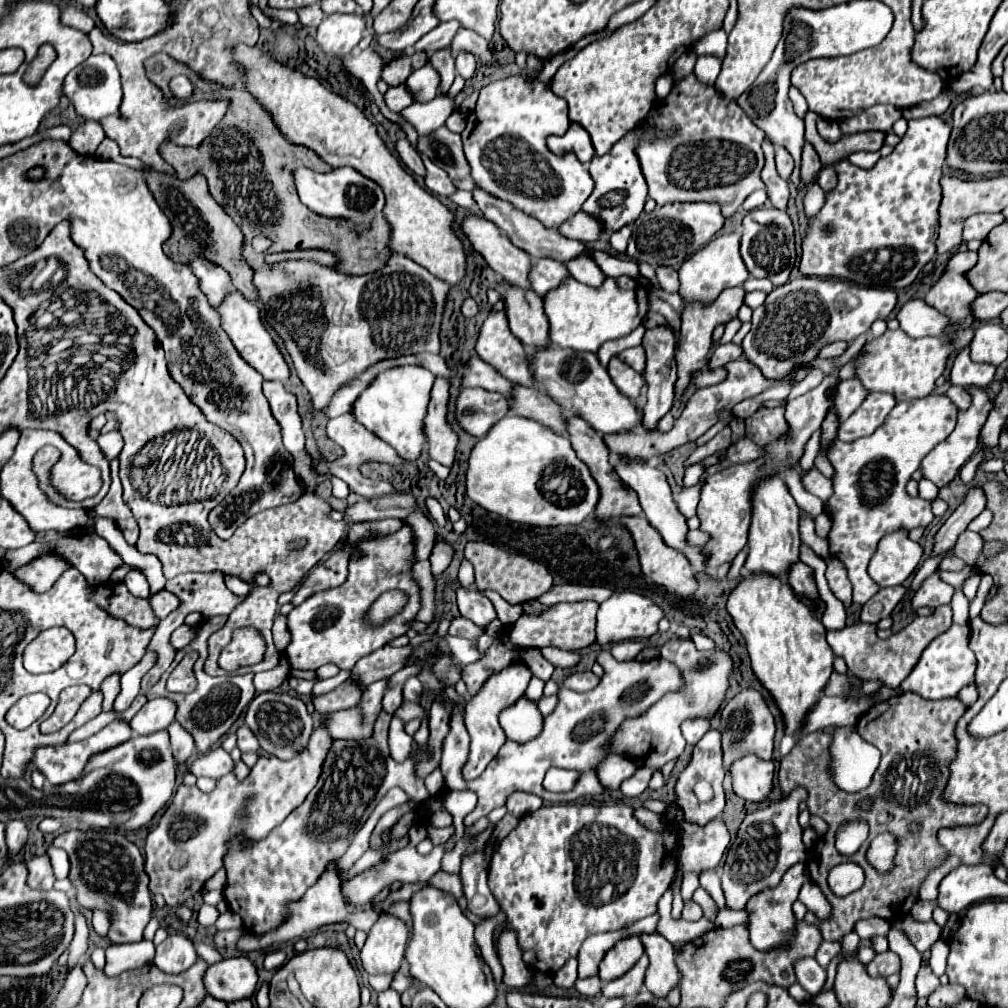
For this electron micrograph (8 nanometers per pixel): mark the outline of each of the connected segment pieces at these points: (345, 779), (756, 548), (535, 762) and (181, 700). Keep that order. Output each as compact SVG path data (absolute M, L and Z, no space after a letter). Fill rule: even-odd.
M382 711L376 719L374 735L370 739L364 739L364 741L336 739L332 749L328 751L328 757L324 761L322 775L320 775L316 787L310 791L310 795L306 797L306 801L300 807L296 807L278 827L274 827L274 831L270 831L270 835L266 839L254 841L254 845L250 849L240 849L240 841L244 837L238 837L232 843L228 855L224 857L224 867L228 871L224 897L230 905L230 909L242 917L246 931L266 933L266 931L274 929L282 921L286 903L300 899L306 893L306 889L310 887L310 883L314 885L318 881L326 863L336 861L346 853L354 833L364 825L364 821L368 819L368 815L378 805L378 801L386 795L388 789L400 787L412 797L422 795L424 783L420 779L416 779L412 761L398 763L390 757L390 749L388 749L390 719L392 719L392 715Z
M778 473L768 475L754 487L752 495L754 511L752 511L752 523L750 523L750 537L748 537L748 557L746 557L746 571L750 573L772 573L772 575L786 575L792 563L798 561L798 547L800 547L800 535L798 535L798 515L800 509L794 503L792 495L788 493L786 483L780 479Z
M602 651L600 655L606 667L606 673L594 691L588 691L588 693L564 691L564 697L558 699L556 709L548 717L544 717L544 727L538 737L526 743L506 741L502 749L498 751L498 757L486 767L486 771L478 779L470 783L466 783L462 777L462 767L470 751L470 737L468 737L464 719L462 719L462 711L464 711L462 703L447 701L442 692L439 692L436 700L444 707L450 707L450 733L446 737L440 762L440 770L444 775L446 787L448 789L470 789L478 793L478 807L474 813L470 813L468 817L470 821L464 821L464 825L472 825L476 819L486 817L492 809L502 807L506 797L514 791L534 793L542 797L546 803L570 803L578 797L586 797L586 795L592 797L604 791L600 781L594 777L594 765L606 757L604 741L618 729L622 719L640 715L650 705L654 705L664 693L676 691L682 685L682 679L680 679L678 667L674 667L674 663L662 657L656 657L646 663L638 663L638 661L618 663L610 655L610 651ZM550 767L576 769L582 773L582 777L570 793L548 793L542 787L542 779Z
M212 617L206 619L198 629L196 629L196 637L192 639L192 643L176 652L175 658L171 663L168 673L170 673L178 664L179 657L184 656L184 651L194 650L198 651L198 661L196 661L196 679L198 679L198 687L188 693L188 695L180 695L180 693L170 693L164 689L164 685L154 685L146 697L148 699L158 699L158 697L166 697L170 701L176 703L176 721L182 723L182 727L186 727L186 731L190 731L196 751L198 753L206 753L230 727L232 723L238 719L238 715L244 711L244 707L254 699L254 685L252 685L252 675L226 675L226 677L210 677L204 675L202 667L204 667L204 659L206 659L206 641L208 637L218 631L224 625L226 617Z

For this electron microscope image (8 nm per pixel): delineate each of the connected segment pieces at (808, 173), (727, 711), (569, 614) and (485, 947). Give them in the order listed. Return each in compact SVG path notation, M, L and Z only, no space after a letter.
M804 143L804 147L802 147L802 185L798 189L812 183L812 179L818 173L820 165L822 163L820 163L820 157L814 151L814 147L810 147L810 143Z
M744 689L734 699L730 699L722 709L722 747L724 747L724 767L730 769L730 763L754 753L762 759L772 759L772 739L774 739L774 717L768 709L768 703L764 701L762 693L756 689Z
M576 601L576 603L558 603L550 605L548 611L544 613L522 613L516 623L510 627L504 627L508 633L510 641L516 647L558 647L566 651L576 651L576 649L586 649L596 641L594 627L596 627L596 611L598 603L596 601Z
M467 909L463 910L463 913L476 925L476 945L480 947L482 959L490 967L496 985L502 989L502 965L500 965L500 961L496 957L496 951L494 951L494 945L492 945L492 937L494 937L496 923L504 923L506 921L506 915L500 913L496 919L482 919L482 917L476 917L476 915Z

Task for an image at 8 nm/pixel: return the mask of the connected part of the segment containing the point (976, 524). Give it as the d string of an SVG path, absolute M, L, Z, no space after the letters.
M984 509L978 517L970 522L967 529L974 532L980 532L988 527L988 523L992 521L992 513L988 509Z

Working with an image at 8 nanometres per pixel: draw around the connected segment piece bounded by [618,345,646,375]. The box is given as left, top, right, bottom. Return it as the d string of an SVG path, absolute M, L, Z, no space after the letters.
M632 347L632 349L626 349L618 355L624 363L628 363L632 369L636 369L638 373L644 375L644 369L646 369L646 353L642 351L642 347Z

